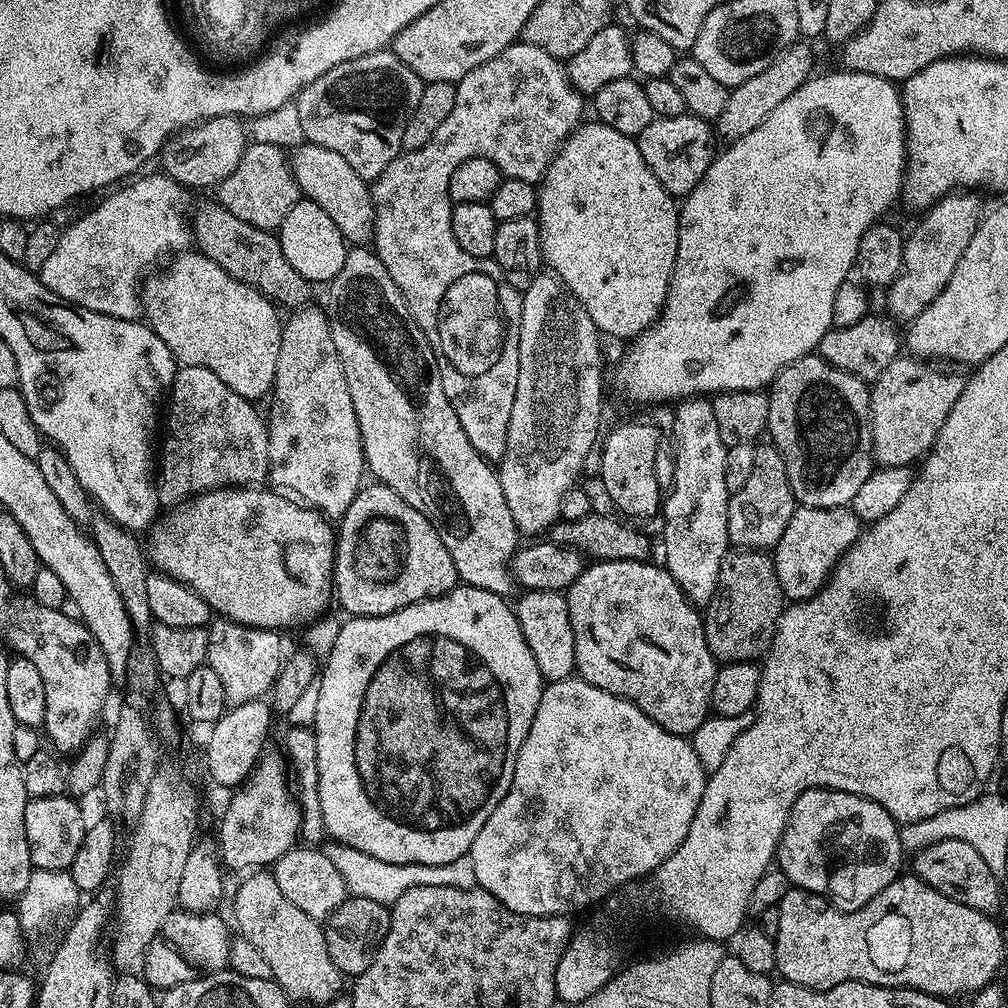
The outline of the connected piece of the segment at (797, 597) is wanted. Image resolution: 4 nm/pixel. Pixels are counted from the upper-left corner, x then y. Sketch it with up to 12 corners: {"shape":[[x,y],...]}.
{"shape":[[797,507],[774,549],[785,597],[811,600],[852,549],[847,507]]}

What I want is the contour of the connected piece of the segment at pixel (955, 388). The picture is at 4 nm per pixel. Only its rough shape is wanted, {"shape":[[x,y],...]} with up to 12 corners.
{"shape":[[901,354],[871,385],[877,465],[928,455],[965,377]]}

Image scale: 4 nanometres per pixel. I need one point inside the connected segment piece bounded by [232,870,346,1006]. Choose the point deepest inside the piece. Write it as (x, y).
(293, 944)

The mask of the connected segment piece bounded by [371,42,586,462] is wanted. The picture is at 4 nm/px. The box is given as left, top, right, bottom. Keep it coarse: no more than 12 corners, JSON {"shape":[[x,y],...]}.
{"shape":[[506,46],[371,185],[371,243],[466,438],[506,450],[524,297],[458,246],[472,156],[539,185],[585,119],[567,67]]}

